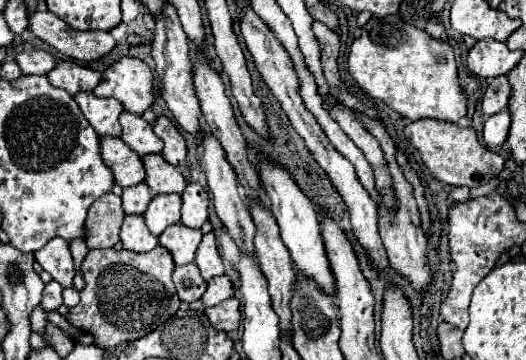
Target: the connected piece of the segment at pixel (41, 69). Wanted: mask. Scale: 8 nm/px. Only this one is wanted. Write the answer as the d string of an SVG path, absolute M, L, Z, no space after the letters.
M26 49L16 55L16 63L24 75L46 75L56 61L48 51Z

